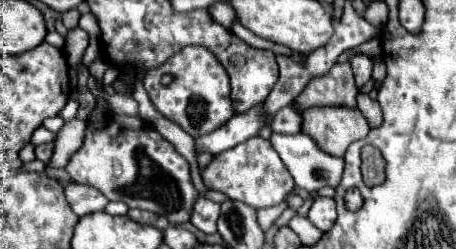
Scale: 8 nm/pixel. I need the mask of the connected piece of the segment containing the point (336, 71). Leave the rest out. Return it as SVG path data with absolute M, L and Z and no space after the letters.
M350 62L334 64L330 72L318 76L306 84L302 94L296 98L298 108L306 110L310 106L326 104L350 104L356 106L356 92L350 90Z

